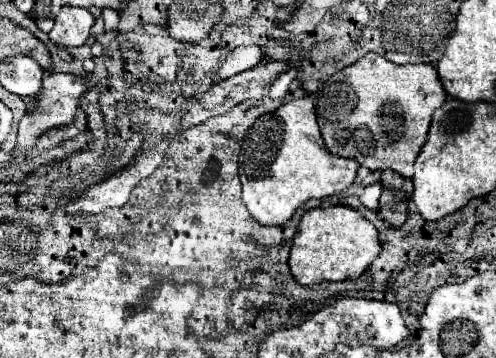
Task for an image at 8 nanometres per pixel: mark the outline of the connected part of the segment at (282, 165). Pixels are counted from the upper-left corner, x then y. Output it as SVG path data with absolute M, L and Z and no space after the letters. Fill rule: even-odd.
M313 96L291 100L259 116L243 138L239 156L243 202L259 224L281 226L309 198L325 198L349 188L357 168L355 160L335 156L325 148L315 118Z

